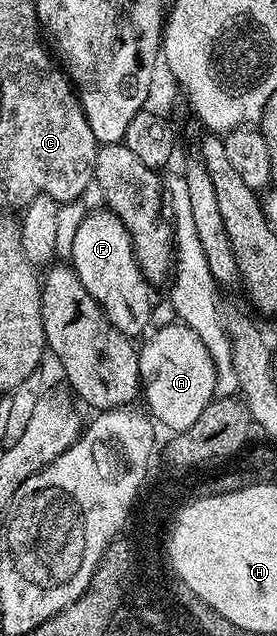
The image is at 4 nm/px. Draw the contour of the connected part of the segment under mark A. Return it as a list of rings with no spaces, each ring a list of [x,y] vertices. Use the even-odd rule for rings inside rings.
[[[181,324],[155,329],[142,344],[138,350],[138,377],[149,413],[159,423],[162,421],[170,432],[191,428],[200,420],[200,412],[204,412],[216,397],[216,368],[212,368],[208,348],[204,348],[200,336],[196,336],[192,328]]]

